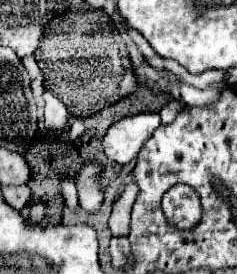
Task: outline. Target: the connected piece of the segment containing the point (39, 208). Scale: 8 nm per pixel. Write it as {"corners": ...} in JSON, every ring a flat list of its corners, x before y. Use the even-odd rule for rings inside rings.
{"corners":[[34,200,32,204,30,204,30,222,42,222,42,218,44,218,44,212,46,212,46,204,44,202,40,202,40,200]]}

